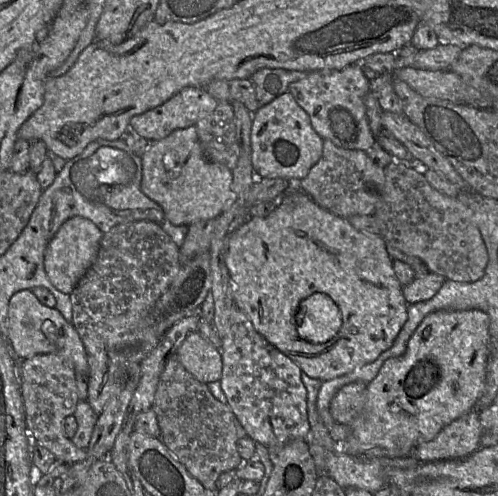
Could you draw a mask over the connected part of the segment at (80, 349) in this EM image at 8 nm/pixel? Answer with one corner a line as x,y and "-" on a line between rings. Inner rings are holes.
21,290
11,297
7,328
7,341
14,357
24,360
39,354
57,354
68,358
72,362
75,373
87,378
89,366
86,351
72,322
68,323
57,309
43,305
32,290

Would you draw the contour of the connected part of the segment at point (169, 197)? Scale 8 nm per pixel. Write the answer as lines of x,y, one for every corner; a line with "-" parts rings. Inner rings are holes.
196,125
174,130
167,137
152,141
142,156
141,190
157,202
174,225
215,219
236,200
232,190
232,171
221,163
206,159

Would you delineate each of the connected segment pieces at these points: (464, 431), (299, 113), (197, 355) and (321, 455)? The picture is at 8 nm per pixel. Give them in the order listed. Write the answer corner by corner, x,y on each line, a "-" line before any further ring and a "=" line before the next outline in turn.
473,409
445,426
437,436
416,446
411,456
420,462
461,459
480,447
479,411
=
289,91
255,112
251,146
254,170
263,177
287,179
290,185
299,185
323,154
323,138
314,130
308,113
=
198,331
190,332
176,351
183,367
197,380
207,384
218,381
222,375
222,356
=
303,372
301,380
307,390
309,432
306,436
306,442
314,460
318,477
326,475
324,472
326,454
329,451
334,451
334,443
346,439
351,431
349,425
337,422
329,429
324,426
317,412
317,394
322,381
311,378

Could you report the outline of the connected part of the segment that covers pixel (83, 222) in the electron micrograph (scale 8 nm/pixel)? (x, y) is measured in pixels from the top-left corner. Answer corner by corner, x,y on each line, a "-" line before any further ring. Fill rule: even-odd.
75,216
66,220
48,244
44,267
51,283
62,293
70,295
79,280
95,262
103,233
89,219

